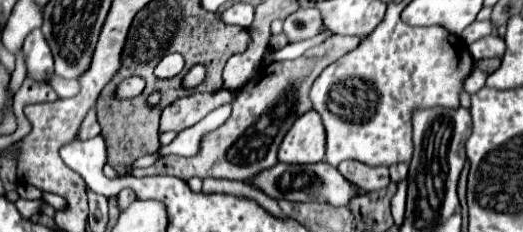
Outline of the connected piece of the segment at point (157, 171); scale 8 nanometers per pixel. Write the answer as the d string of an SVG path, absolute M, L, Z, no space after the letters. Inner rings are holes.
M331 35L327 37L321 45L315 45L307 49L301 57L293 61L281 61L281 63L271 63L263 65L257 75L245 83L239 91L232 93L226 89L220 89L213 93L193 93L196 96L186 96L177 99L169 107L163 109L159 133L165 131L179 132L189 125L199 123L205 114L213 109L230 103L233 105L233 111L223 123L223 127L217 127L213 133L203 135L203 143L199 147L199 155L193 157L161 157L157 159L155 165L147 169L137 169L137 177L147 177L147 175L171 175L179 177L183 181L189 181L191 177L207 179L237 179L245 181L247 177L255 175L257 171L269 169L271 165L277 163L277 149L289 127L295 123L299 115L311 109L309 101L309 87L311 83L319 77L319 73L355 49L359 45L359 37L341 37L341 35ZM197 115L199 119L197 119ZM169 165L169 171L167 171Z

